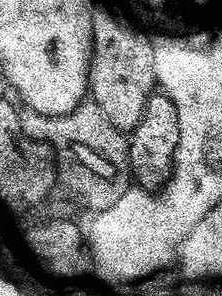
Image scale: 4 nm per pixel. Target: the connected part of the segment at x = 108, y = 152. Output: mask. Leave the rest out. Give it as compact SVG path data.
M84 99L82 104L78 104L73 111L66 112L64 116L46 116L37 110L23 106L19 108L19 117L21 118L21 130L25 130L29 138L51 145L55 151L55 171L58 183L64 184L68 194L76 196L85 207L91 208L92 213L113 206L113 202L117 202L117 198L121 198L121 194L125 194L125 190L132 187L133 177L127 149L128 137L121 130L117 130L117 126L113 126L109 118L105 118L101 106L97 106L94 100Z

